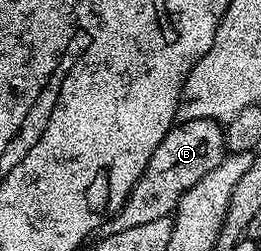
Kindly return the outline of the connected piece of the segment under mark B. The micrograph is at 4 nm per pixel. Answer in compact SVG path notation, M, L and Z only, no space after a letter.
M185 119L176 122L165 133L161 145L153 149L149 165L133 185L125 205L105 224L106 234L121 233L125 229L137 229L137 225L149 225L149 221L166 219L181 196L205 173L221 165L225 154L224 128L214 119Z

